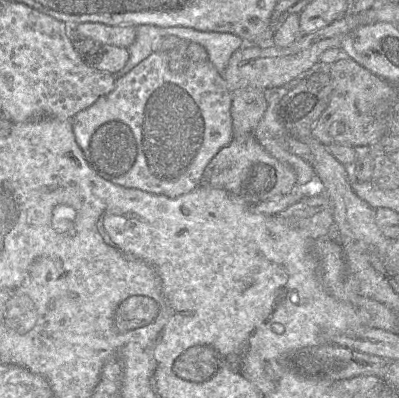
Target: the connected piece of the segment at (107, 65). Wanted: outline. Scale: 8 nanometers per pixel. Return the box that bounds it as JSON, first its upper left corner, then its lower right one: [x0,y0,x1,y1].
[80,38,130,74]

